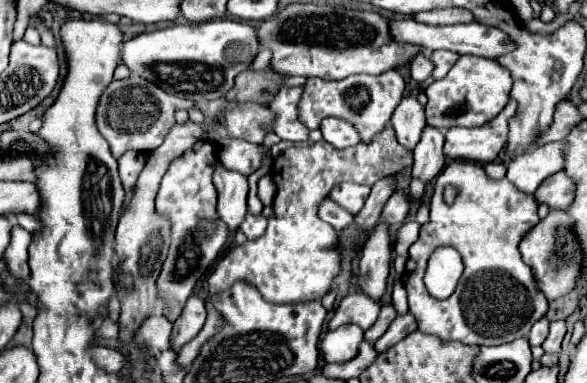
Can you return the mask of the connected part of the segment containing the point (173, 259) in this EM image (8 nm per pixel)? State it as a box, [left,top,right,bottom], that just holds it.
[156,141,230,321]

